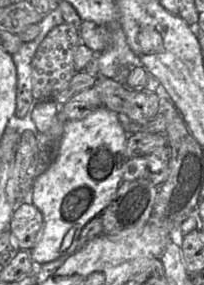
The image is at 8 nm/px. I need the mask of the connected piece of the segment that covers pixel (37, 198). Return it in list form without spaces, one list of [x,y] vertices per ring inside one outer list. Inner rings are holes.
[[[101,106],[94,112],[86,116],[81,120],[68,120],[64,126],[64,134],[60,145],[60,150],[58,157],[52,163],[52,165],[41,175],[34,179],[32,188],[32,198],[31,202],[35,205],[42,213],[44,219],[44,227],[42,234],[36,243],[36,245],[30,249],[31,258],[34,263],[38,266],[59,258],[62,255],[70,255],[75,252],[77,248],[77,241],[84,225],[96,216],[100,216],[101,212],[111,203],[119,185],[123,182],[123,165],[125,164],[127,157],[125,155],[126,150],[126,140],[127,136],[120,120],[118,113],[107,109],[105,106]]]

